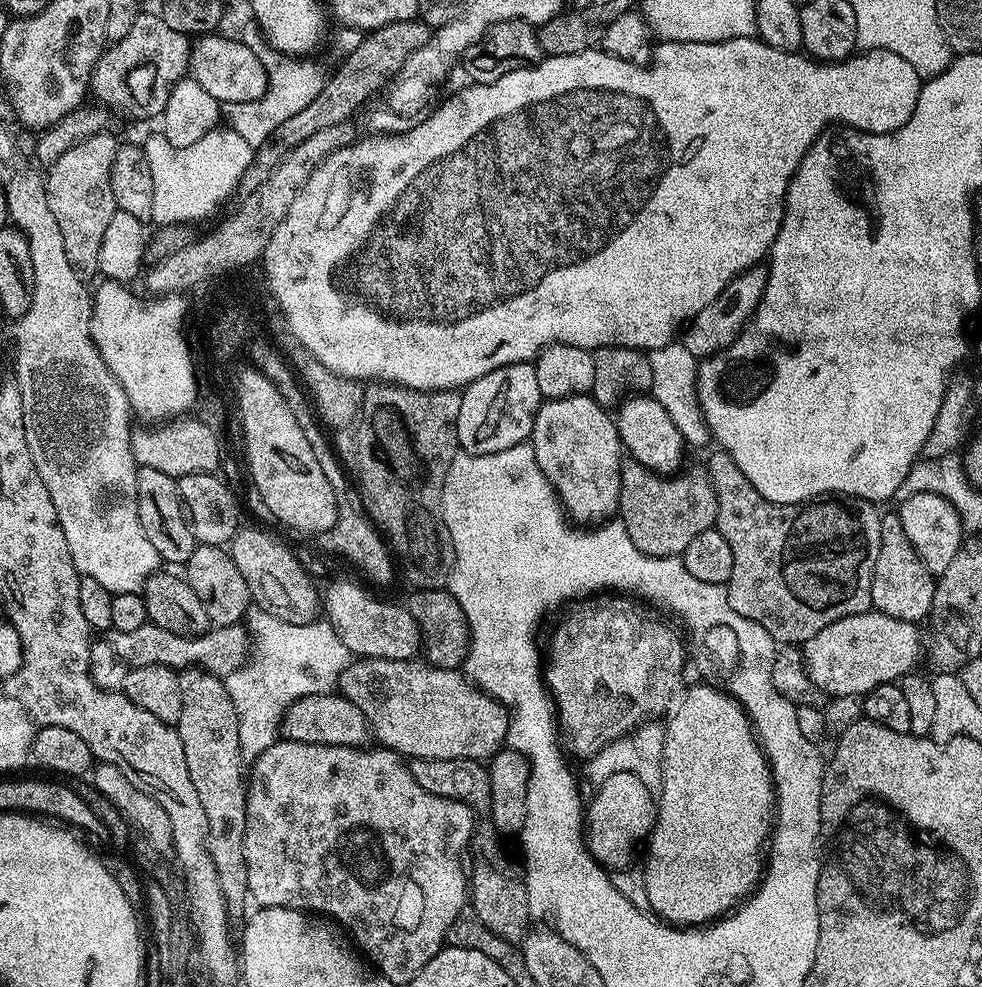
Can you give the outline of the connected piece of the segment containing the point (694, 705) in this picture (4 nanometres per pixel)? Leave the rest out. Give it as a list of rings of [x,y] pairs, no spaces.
[[[708,689],[690,690],[689,696],[686,701],[682,702],[678,708],[673,709],[671,716],[667,717],[666,727],[664,730],[664,753],[662,754],[662,794],[658,797],[656,805],[656,825],[652,828],[652,834],[646,841],[646,852],[648,848],[648,857],[645,858],[644,864],[642,863],[642,871],[644,873],[646,896],[649,899],[649,909],[661,921],[667,922],[672,926],[704,926],[709,922],[715,921],[717,918],[723,917],[725,914],[731,913],[759,885],[762,879],[762,869],[766,864],[766,841],[769,839],[770,833],[774,828],[774,813],[776,812],[776,790],[772,782],[772,773],[769,769],[767,759],[764,755],[764,749],[758,743],[758,737],[752,727],[752,721],[748,719],[744,709],[733,697],[722,691],[708,691]]]

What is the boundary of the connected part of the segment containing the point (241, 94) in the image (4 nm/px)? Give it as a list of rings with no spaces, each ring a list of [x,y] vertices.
[[[204,34],[193,43],[190,76],[210,94],[210,98],[220,101],[221,105],[237,104],[238,102],[254,102],[262,98],[268,89],[269,69],[264,68],[256,52],[248,44],[240,40],[231,40],[221,34]]]

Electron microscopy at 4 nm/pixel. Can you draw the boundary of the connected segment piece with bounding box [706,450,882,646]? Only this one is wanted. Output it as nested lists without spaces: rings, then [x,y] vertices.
[[[723,450],[706,461],[708,477],[718,498],[716,531],[726,538],[730,554],[734,554],[734,570],[727,582],[730,606],[742,618],[758,622],[774,638],[777,645],[803,646],[818,630],[826,630],[838,618],[873,611],[870,586],[874,578],[874,562],[878,562],[878,546],[882,538],[881,509],[873,501],[855,498],[817,498],[803,504],[779,504],[762,498],[758,490],[738,470],[734,458]]]

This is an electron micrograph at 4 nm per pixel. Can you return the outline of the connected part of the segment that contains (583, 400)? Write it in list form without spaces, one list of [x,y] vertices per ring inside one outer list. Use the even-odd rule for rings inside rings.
[[[591,395],[544,400],[534,418],[530,443],[542,474],[560,499],[560,506],[577,525],[599,526],[615,517],[620,507],[622,445],[613,413]]]

